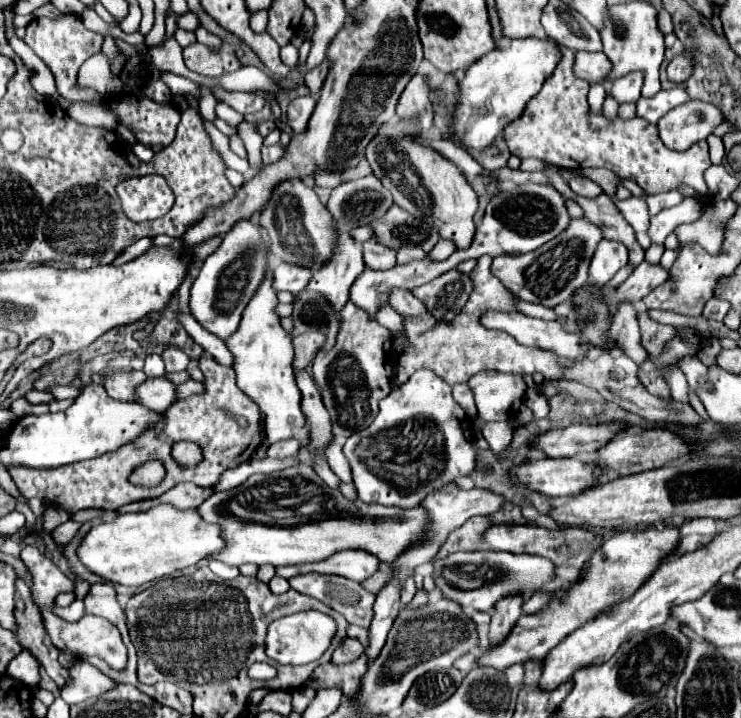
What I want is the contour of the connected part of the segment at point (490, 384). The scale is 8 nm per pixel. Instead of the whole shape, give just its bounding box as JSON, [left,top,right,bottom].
[469,373,527,421]

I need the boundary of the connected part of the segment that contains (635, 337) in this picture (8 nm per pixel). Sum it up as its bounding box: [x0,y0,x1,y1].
[609,303,647,365]

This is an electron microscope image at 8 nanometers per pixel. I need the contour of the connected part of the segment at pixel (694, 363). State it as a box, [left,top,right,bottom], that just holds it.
[681,357,707,393]

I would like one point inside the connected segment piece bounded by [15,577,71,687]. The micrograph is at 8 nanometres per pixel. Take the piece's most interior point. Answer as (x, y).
(30, 632)

